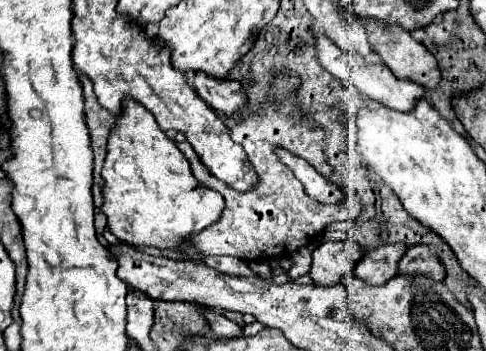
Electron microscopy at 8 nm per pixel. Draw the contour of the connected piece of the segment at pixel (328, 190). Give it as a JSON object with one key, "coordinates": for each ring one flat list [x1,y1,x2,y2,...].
{"coordinates":[[281,146,273,150,275,156,291,168,291,172,295,174,295,178,305,186,305,192,307,196,311,196,313,200,321,202,321,204,335,204,339,206,345,198,345,194,341,192,339,186,335,186,333,182,329,182,325,176,321,176,311,164,307,164,307,160,303,160,301,156,289,152,289,150,283,150]]}

